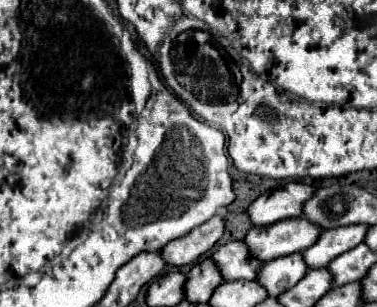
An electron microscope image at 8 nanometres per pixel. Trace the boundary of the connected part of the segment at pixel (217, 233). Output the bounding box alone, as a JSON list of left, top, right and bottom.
[162,216,224,266]

